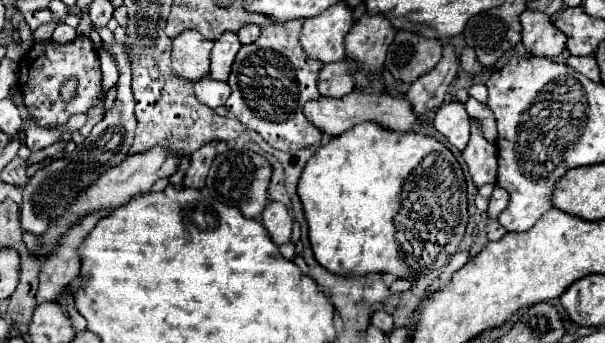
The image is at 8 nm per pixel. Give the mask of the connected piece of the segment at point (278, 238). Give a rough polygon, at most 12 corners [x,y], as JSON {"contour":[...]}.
{"contour":[[268,203],[260,215],[276,245],[290,239],[292,219],[282,203]]}

